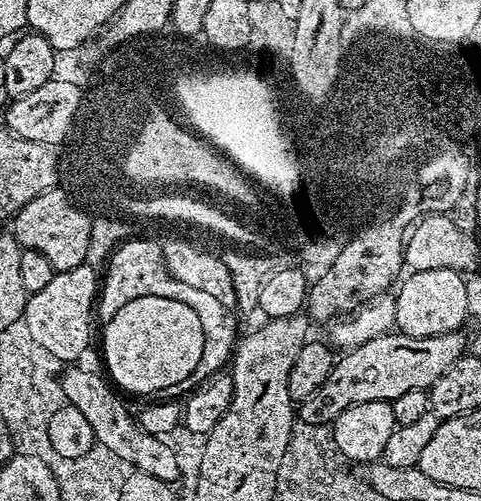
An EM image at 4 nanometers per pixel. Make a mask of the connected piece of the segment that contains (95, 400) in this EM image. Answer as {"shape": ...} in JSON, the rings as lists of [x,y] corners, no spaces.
{"shape":[[[81,364],[70,365],[66,370],[69,371],[66,374],[64,371],[60,380],[68,405],[79,408],[79,412],[83,412],[87,420],[91,420],[94,439],[104,449],[129,463],[134,471],[157,477],[168,484],[176,483],[180,479],[181,459],[178,457],[178,451],[164,437],[149,434],[141,429],[140,421],[125,407],[124,400],[120,398],[122,395],[114,389],[104,373],[101,375],[93,370],[84,370]]]}

